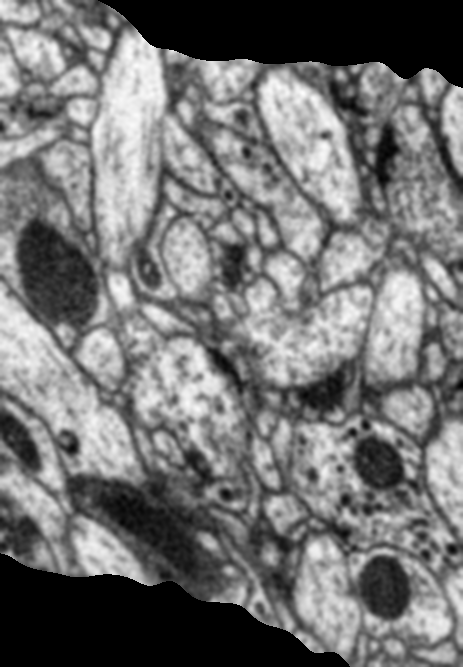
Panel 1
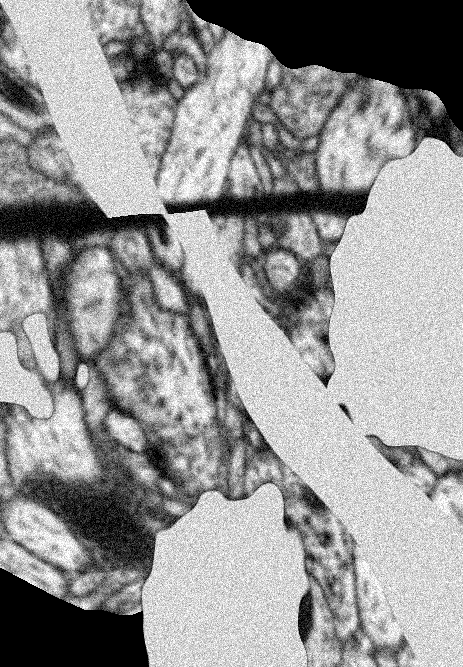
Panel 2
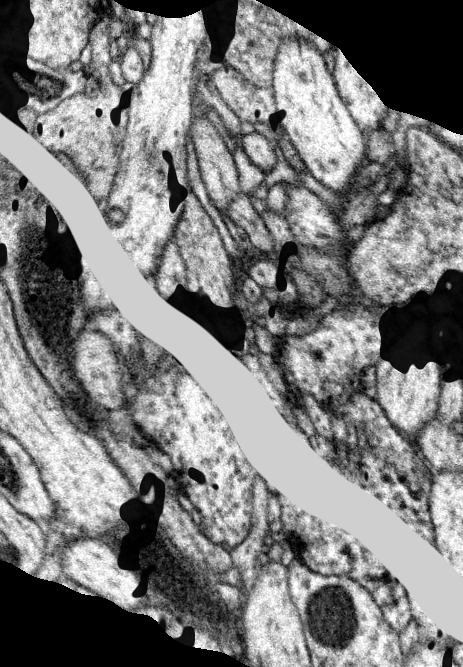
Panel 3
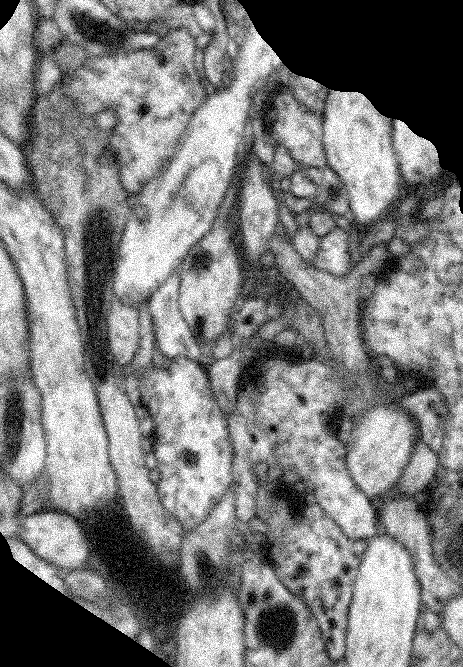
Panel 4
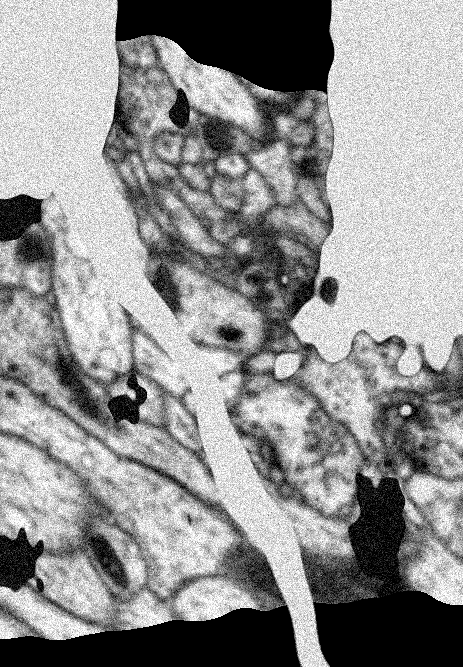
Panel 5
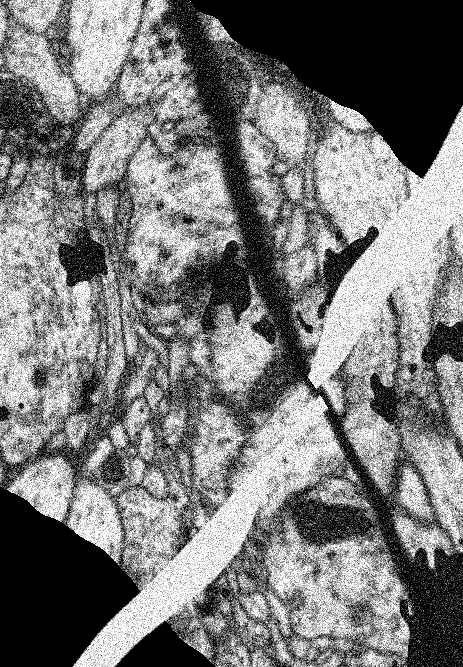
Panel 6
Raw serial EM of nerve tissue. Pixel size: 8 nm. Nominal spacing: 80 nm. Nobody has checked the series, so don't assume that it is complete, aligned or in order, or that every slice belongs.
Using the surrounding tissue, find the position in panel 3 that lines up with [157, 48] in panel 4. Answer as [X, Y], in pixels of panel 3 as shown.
[82, 81]

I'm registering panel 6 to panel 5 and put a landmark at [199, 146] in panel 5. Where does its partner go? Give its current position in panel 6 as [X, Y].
[132, 466]

